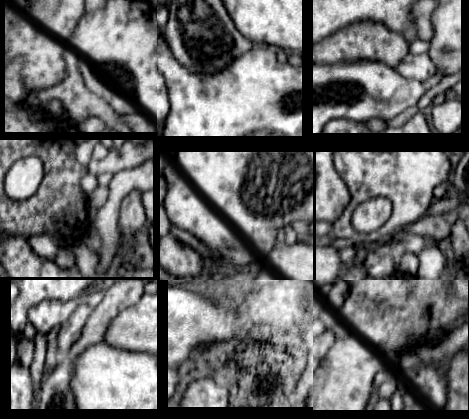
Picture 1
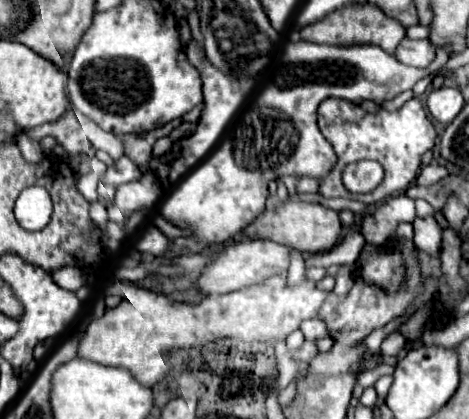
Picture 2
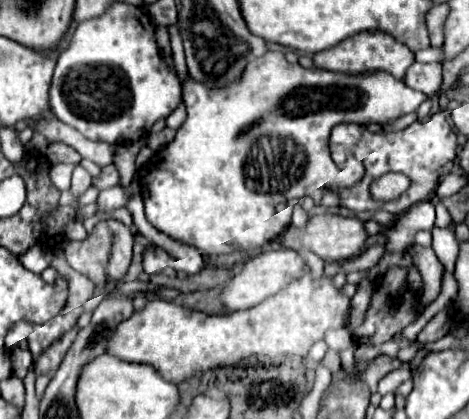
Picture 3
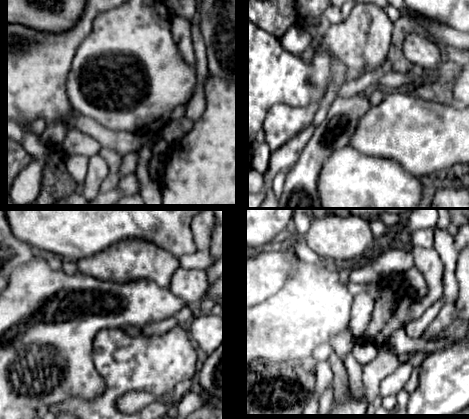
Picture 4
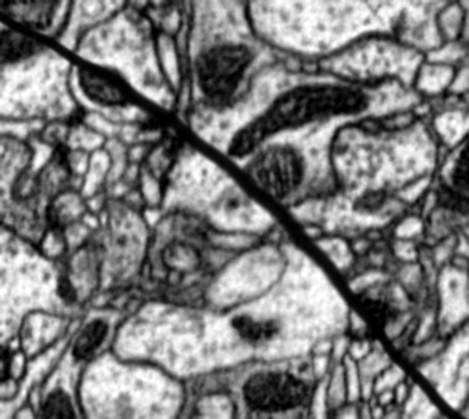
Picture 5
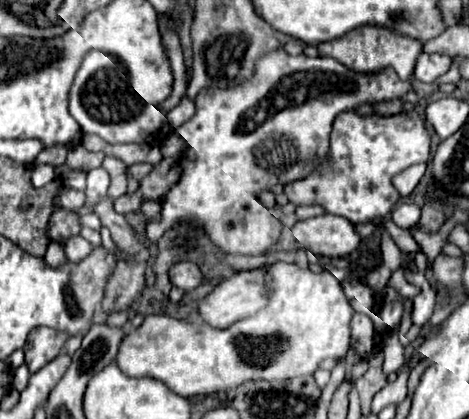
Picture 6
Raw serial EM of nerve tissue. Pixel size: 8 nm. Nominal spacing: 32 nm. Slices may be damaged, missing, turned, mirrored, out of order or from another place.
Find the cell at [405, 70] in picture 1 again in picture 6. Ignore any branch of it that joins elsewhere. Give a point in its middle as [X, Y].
[430, 67]

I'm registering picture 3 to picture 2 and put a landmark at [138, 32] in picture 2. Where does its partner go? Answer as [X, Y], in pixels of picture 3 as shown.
[118, 37]

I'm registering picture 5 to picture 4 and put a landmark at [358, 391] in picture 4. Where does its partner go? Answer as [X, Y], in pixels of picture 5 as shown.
[354, 388]

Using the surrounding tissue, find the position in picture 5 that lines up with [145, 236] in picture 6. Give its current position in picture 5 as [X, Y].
[144, 221]

